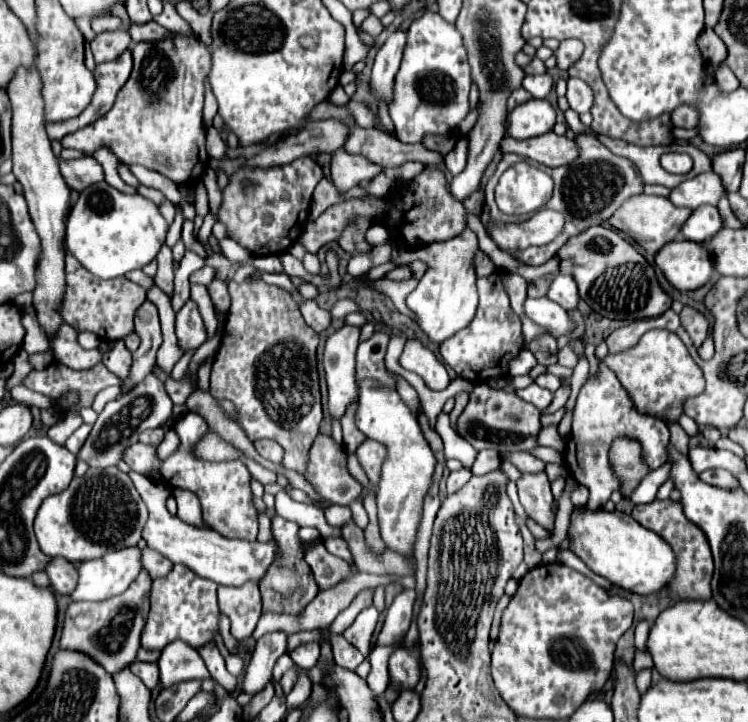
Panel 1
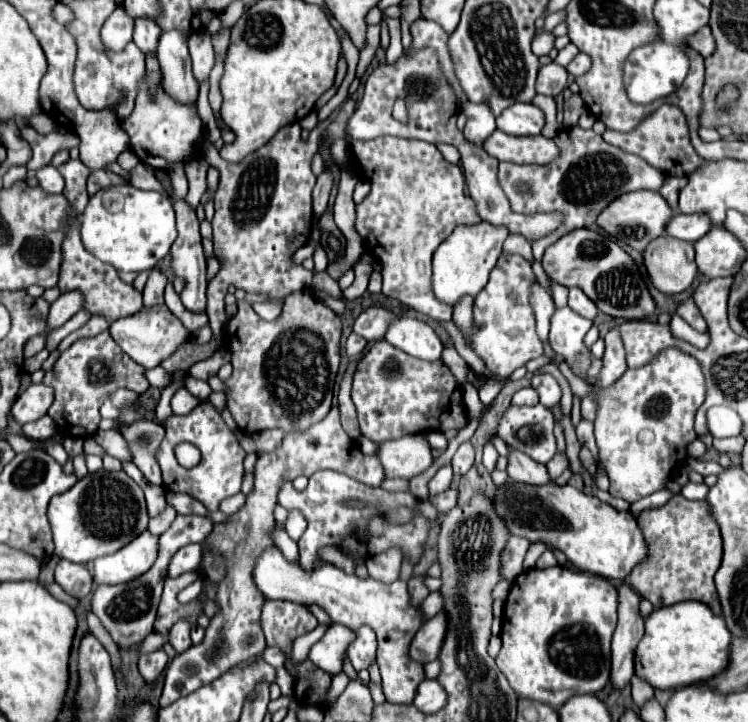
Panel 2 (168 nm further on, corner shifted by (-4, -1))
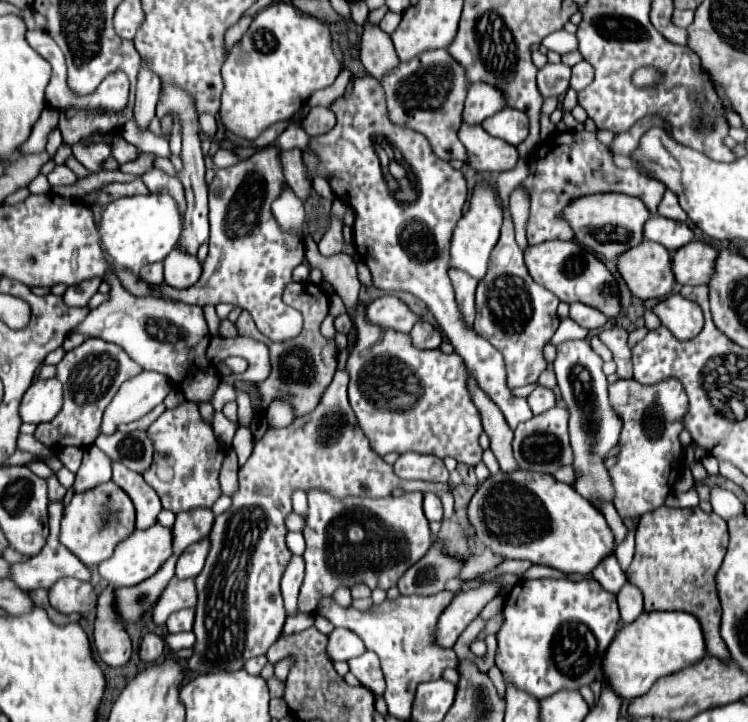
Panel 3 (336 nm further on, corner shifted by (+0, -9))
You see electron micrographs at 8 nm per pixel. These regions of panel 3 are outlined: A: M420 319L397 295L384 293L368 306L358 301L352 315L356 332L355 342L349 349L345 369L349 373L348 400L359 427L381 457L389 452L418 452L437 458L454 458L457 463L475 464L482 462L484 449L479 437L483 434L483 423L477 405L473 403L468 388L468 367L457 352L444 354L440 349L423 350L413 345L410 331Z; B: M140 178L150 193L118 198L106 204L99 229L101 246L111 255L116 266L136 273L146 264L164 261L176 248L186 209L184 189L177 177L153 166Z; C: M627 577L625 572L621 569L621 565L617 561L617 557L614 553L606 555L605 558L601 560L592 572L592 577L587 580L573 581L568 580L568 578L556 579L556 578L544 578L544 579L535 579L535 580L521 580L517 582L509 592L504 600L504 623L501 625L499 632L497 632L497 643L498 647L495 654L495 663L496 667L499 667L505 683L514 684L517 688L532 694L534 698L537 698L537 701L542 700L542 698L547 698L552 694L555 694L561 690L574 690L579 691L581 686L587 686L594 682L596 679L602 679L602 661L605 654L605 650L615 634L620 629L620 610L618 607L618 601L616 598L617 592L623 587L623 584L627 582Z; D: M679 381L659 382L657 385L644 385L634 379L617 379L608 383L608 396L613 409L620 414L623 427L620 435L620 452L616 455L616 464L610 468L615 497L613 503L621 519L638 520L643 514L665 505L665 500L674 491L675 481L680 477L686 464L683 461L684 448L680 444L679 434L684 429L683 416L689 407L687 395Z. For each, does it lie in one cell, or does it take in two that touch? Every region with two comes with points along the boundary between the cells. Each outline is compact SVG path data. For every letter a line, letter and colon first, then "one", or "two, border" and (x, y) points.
A: two, border (367, 306), (366, 316), (374, 323), (409, 333)
B: two, border (150, 193), (168, 193), (176, 201), (182, 214)
C: two, border (591, 577), (603, 586), (615, 595)
D: one

